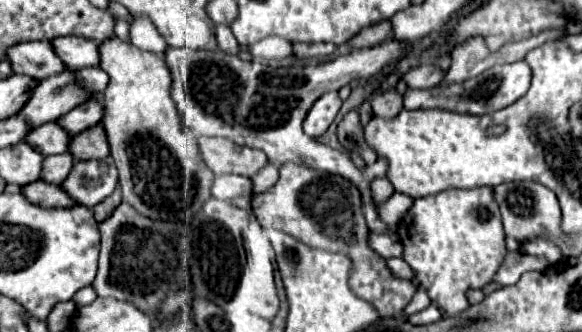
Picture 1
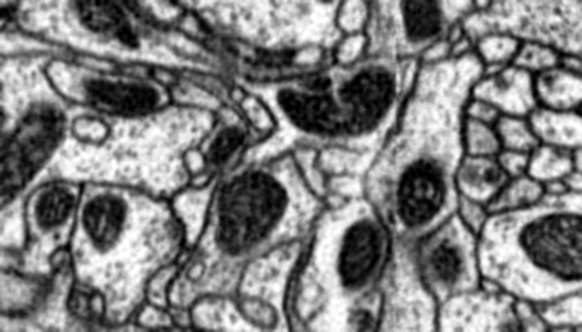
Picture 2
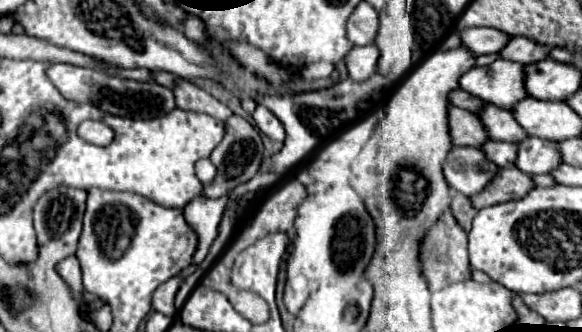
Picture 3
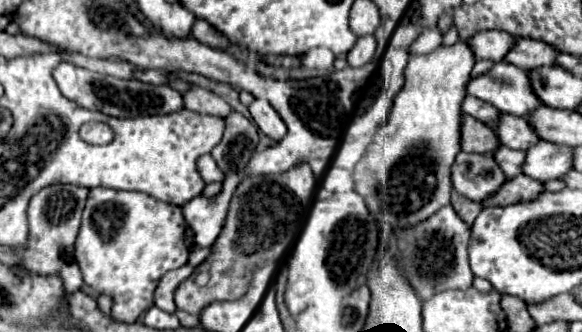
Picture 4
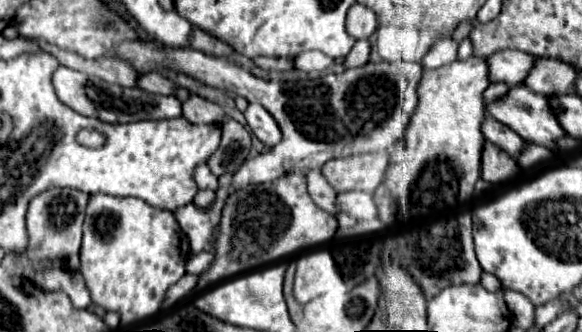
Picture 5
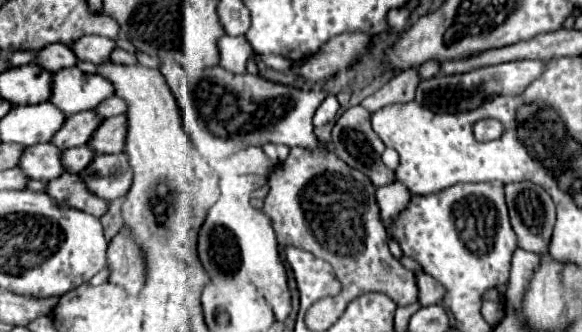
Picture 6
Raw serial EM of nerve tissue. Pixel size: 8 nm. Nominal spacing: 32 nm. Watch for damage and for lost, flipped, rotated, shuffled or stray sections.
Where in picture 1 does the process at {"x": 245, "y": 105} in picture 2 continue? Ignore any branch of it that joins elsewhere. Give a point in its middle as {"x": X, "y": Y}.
{"x": 324, "y": 110}

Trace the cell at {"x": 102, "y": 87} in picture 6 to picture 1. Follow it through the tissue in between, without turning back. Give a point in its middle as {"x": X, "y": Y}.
{"x": 55, "y": 96}

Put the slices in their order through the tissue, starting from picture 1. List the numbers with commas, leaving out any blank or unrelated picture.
1, 5, 4, 2, 3, 6

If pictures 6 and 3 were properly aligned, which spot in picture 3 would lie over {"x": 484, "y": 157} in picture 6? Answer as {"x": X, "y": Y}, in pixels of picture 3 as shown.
{"x": 102, "y": 162}

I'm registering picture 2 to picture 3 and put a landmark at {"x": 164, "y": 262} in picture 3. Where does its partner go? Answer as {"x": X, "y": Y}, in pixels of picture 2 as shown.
{"x": 154, "y": 253}

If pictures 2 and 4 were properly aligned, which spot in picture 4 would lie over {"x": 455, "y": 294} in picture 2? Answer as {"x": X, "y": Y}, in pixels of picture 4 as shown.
{"x": 443, "y": 288}

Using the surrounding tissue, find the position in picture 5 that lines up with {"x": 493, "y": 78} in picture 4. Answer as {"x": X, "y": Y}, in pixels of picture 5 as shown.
{"x": 509, "y": 101}

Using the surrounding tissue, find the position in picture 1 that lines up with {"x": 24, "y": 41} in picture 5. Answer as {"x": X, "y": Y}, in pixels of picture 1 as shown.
{"x": 559, "y": 36}

